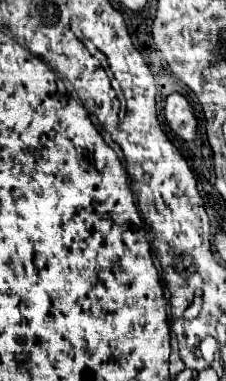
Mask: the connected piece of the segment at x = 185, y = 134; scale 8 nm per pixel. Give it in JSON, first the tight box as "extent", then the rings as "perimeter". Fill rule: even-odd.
{"extent":[164,93,196,141],"perimeter":[[[170,93],[166,97],[166,109],[164,109],[166,121],[168,125],[184,139],[184,141],[194,141],[196,137],[196,117],[194,111],[190,107],[190,103],[186,101],[186,97],[182,97],[180,93]]]}

